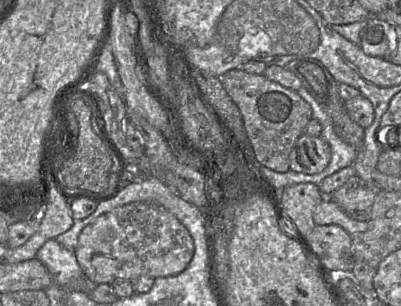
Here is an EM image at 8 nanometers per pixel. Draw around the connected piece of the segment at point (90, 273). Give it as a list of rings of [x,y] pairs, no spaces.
[[[133,202],[102,214],[81,231],[74,250],[84,275],[94,285],[115,280],[174,276],[184,271],[194,254],[194,242],[181,222],[164,208]]]

